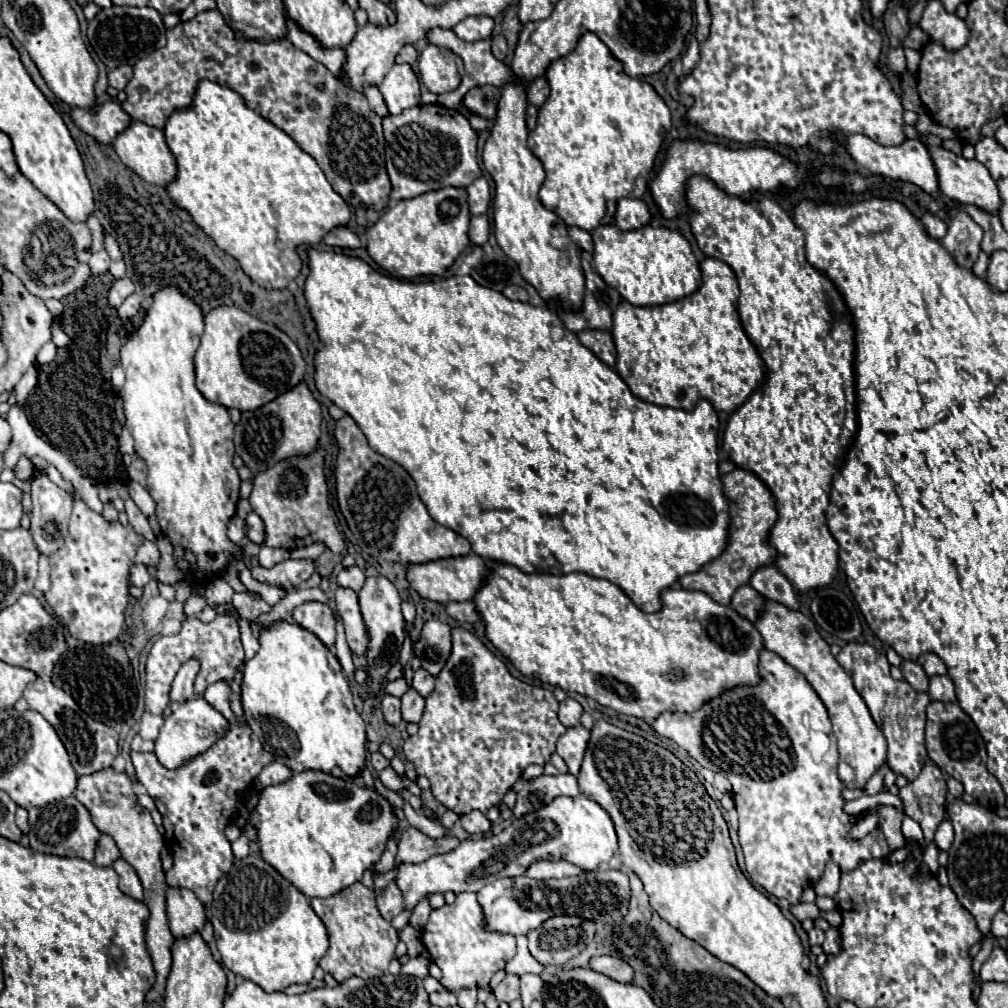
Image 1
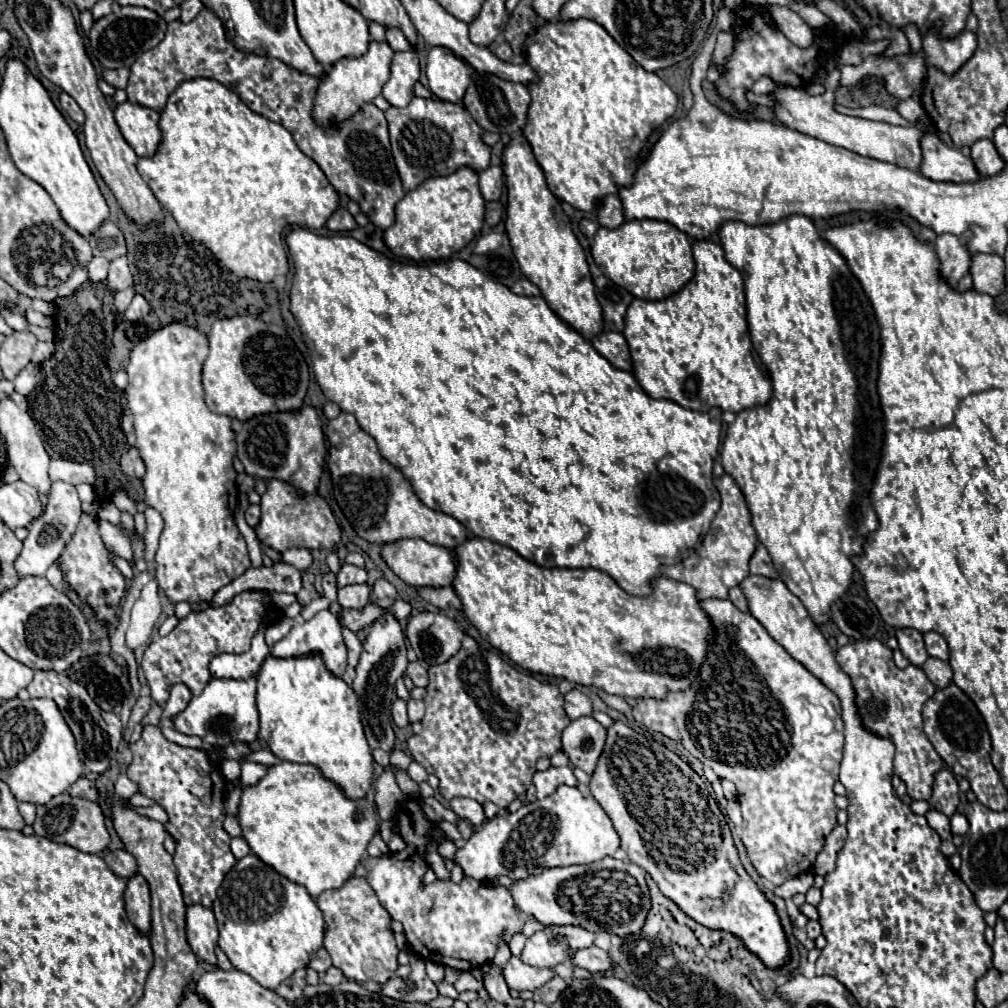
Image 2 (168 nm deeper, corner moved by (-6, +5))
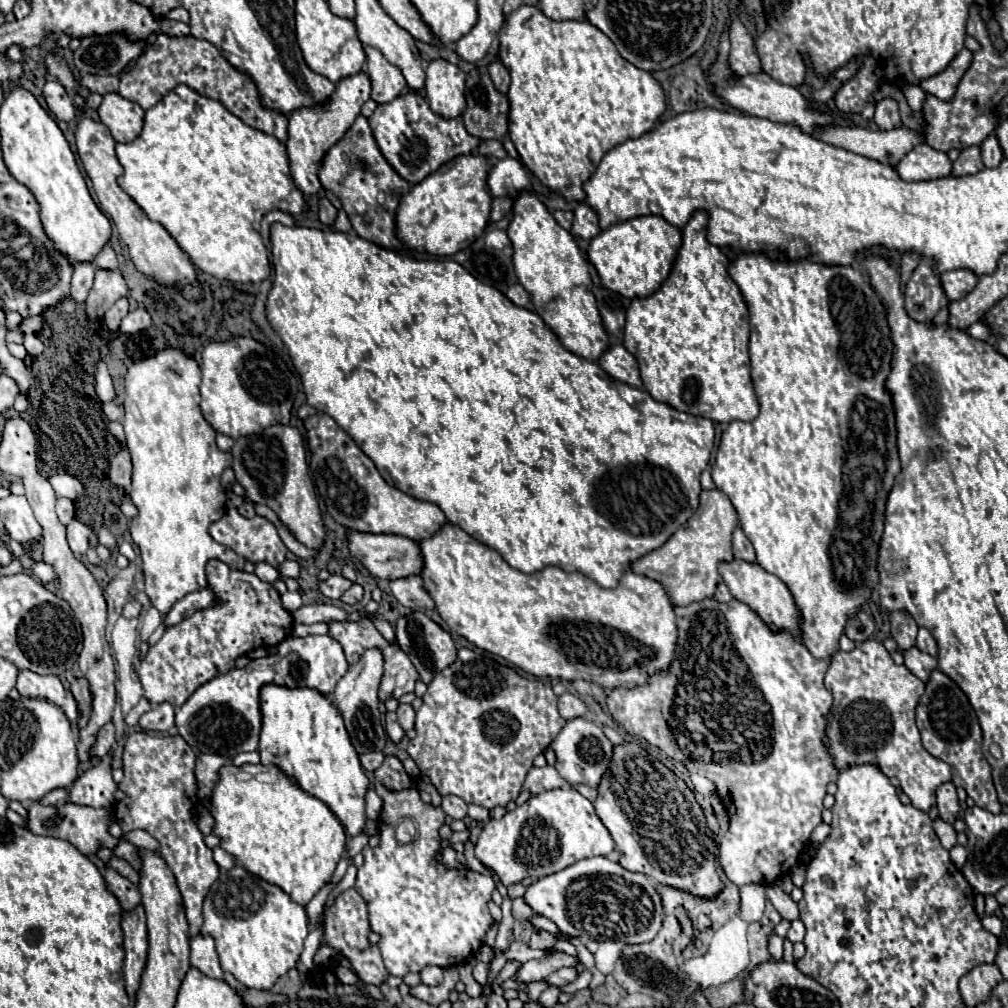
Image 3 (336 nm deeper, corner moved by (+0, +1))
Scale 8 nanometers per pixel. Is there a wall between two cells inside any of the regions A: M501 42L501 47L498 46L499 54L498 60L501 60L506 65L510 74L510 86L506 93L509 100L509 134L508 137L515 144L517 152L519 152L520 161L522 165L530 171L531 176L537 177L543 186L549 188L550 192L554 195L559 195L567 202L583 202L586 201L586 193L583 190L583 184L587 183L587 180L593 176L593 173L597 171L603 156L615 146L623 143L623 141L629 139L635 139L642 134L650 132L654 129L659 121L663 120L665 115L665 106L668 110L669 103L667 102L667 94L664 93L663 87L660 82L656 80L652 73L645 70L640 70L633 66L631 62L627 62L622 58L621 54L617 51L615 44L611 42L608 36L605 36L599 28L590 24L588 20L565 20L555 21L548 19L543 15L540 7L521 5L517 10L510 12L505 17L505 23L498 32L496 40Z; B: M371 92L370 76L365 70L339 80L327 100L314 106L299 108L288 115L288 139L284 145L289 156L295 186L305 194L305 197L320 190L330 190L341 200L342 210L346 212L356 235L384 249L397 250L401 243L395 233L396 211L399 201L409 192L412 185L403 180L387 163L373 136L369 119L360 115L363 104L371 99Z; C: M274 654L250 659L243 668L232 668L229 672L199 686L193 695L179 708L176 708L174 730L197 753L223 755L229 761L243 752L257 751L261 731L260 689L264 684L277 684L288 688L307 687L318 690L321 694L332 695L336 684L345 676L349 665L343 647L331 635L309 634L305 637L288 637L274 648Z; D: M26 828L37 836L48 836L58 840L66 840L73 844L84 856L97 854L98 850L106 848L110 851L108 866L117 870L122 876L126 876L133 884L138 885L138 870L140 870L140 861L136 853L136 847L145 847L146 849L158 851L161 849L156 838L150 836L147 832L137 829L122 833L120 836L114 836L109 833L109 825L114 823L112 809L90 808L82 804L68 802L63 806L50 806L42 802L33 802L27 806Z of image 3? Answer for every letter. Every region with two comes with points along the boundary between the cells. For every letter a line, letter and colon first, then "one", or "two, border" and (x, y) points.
A: one
B: two, border (359, 114), (346, 129), (345, 133), (320, 159), (317, 176), (323, 189)
C: one
D: two, border (136, 846), (123, 839), (113, 851), (125, 859), (137, 871)

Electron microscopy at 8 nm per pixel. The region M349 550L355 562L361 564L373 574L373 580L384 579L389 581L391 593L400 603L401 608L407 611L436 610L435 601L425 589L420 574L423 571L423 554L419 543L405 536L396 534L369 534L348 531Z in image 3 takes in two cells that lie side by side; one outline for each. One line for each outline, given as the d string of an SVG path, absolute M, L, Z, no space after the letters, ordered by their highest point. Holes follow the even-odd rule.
M348 531L349 550L355 562L361 560L361 564L373 574L373 580L384 579L387 581L398 580L398 578L409 578L418 576L423 571L423 554L419 543L405 536L396 534L369 534Z
M420 575L409 576L409 578L398 578L389 581L391 593L400 603L401 608L407 611L436 610L435 601L425 589L423 579Z

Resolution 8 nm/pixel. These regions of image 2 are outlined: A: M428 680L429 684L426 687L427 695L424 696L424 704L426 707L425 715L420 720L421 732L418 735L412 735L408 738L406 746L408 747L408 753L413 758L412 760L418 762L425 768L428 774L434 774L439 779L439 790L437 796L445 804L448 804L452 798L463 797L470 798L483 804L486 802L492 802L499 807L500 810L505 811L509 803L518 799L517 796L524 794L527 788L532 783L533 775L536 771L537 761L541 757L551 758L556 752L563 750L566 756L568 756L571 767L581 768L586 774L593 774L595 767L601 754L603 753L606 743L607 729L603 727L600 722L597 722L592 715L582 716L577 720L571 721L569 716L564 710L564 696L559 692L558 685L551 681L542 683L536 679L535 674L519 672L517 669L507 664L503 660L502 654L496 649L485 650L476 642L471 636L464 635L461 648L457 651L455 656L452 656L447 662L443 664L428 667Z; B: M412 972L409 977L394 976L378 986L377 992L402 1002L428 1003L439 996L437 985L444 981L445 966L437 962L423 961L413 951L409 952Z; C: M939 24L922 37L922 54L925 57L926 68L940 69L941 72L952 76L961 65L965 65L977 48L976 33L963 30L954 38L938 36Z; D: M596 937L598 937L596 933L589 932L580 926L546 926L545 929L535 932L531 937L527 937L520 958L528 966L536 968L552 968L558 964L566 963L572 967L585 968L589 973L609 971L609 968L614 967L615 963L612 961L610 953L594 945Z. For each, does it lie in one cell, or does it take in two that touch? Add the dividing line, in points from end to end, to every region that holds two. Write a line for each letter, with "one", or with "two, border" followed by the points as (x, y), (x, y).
A: two, border (571, 721), (562, 730), (560, 735), (562, 749)
B: two, border (426, 961), (424, 971), (436, 985)
C: one
D: two, border (593, 945), (577, 949), (569, 957), (569, 963)

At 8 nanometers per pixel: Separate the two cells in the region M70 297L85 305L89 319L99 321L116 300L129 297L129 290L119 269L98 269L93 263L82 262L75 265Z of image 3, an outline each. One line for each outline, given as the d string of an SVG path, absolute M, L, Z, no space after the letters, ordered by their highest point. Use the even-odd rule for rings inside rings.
M90 262L76 263L72 274L70 297L74 303L83 304L95 281L97 267Z
M96 269L95 281L88 294L86 312L89 319L99 321L104 312L115 304L119 298L129 297L129 290L125 278L119 269Z

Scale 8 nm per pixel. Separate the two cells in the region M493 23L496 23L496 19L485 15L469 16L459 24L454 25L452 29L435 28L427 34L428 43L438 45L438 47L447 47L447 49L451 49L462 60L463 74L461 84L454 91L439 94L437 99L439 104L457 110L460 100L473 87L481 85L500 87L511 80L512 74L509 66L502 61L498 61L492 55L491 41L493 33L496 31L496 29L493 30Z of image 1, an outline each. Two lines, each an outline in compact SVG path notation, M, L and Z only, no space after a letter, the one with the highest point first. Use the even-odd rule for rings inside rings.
M485 15L469 16L454 25L452 30L462 41L479 41L492 38L496 31L496 29L493 30L493 23L496 23L496 19Z
M435 28L430 33L427 34L428 43L432 45L438 45L438 47L447 47L451 49L455 55L460 57L462 60L463 74L462 81L459 87L454 91L447 92L445 94L439 94L437 102L451 109L456 109L460 103L460 100L473 89L475 86L481 85L495 85L495 87L503 86L504 83L511 80L512 74L509 70L509 66L504 64L502 61L498 61L491 51L491 41L492 38L482 39L479 41L462 41L455 35L452 29L438 29Z

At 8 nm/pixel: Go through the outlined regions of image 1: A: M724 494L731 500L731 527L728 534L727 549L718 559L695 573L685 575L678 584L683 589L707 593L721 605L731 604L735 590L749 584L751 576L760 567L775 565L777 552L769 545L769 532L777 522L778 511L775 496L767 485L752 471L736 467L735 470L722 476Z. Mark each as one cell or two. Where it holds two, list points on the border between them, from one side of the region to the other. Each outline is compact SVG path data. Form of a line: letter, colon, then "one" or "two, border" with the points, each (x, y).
A: one

